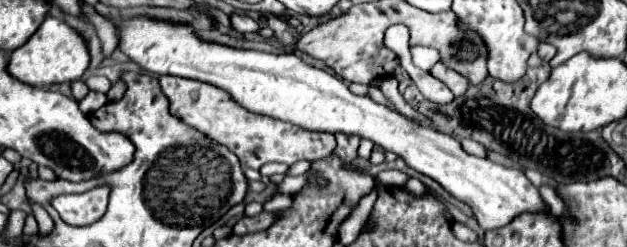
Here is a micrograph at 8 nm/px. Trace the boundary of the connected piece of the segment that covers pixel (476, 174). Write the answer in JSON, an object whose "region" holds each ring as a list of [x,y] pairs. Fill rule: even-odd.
{"region":[[[148,17],[128,19],[122,21],[122,27],[116,27],[120,49],[148,73],[178,75],[212,83],[232,93],[242,107],[288,121],[302,129],[330,133],[342,131],[372,139],[378,147],[400,155],[406,165],[432,177],[456,199],[470,205],[484,231],[500,229],[522,213],[550,213],[538,189],[520,169],[508,169],[490,159],[468,155],[458,139],[438,133],[432,127],[418,125],[404,115],[374,103],[370,97],[354,95],[340,79],[304,63],[296,55],[274,55],[206,43],[194,35],[190,25],[154,21]]]}

